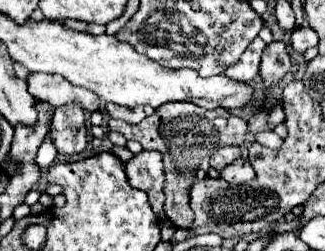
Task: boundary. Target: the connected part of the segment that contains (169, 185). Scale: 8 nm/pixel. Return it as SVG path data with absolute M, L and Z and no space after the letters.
M167 103L155 109L153 115L145 117L139 125L129 125L125 121L109 119L109 129L121 133L125 139L139 141L143 149L153 149L163 155L163 173L165 173L165 215L171 225L177 229L187 229L191 225L191 207L185 197L191 189L191 183L207 177L209 171L209 155L223 145L241 145L247 135L247 123L229 111L215 109L203 111L201 107L193 107L191 103Z

